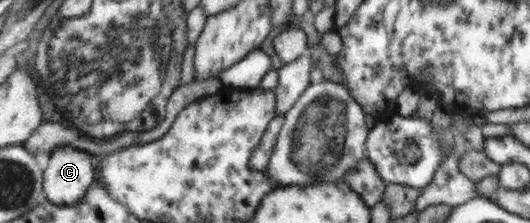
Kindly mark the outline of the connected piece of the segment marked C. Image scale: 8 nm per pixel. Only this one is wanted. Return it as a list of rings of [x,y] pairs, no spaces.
[[[57,147],[50,153],[50,161],[44,171],[46,200],[55,205],[80,203],[96,181],[93,155],[87,149]]]

